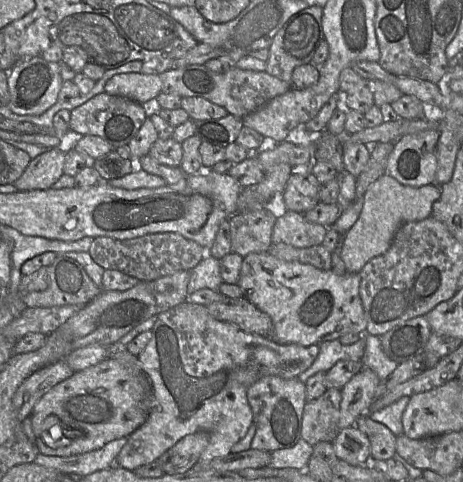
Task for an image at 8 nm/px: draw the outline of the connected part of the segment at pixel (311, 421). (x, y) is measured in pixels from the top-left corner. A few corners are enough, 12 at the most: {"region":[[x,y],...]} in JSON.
{"region":[[341,390],[305,403],[301,438],[311,446],[339,432]]}

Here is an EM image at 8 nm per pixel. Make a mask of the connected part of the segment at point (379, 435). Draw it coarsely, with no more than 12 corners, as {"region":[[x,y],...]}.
{"region":[[370,414],[355,425],[368,437],[371,463],[383,464],[396,454],[396,438]]}

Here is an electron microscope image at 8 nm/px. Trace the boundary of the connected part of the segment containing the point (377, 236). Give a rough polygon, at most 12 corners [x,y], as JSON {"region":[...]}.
{"region":[[387,173],[363,195],[341,258],[359,273],[403,224],[431,216],[440,187]]}

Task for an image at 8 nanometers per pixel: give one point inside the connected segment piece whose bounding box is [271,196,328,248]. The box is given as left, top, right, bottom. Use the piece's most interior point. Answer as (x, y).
(292, 228)

